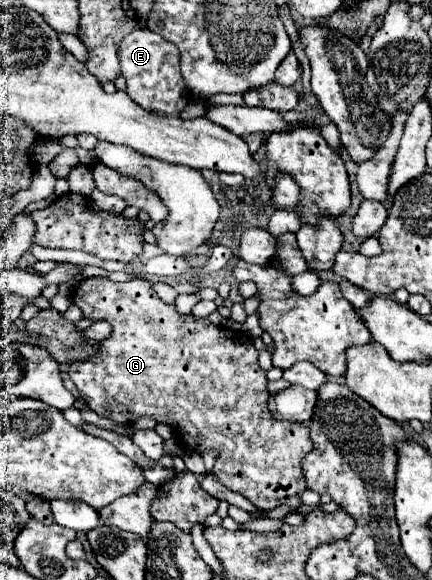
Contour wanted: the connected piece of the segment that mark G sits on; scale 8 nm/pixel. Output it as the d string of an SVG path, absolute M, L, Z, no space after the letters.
M84 278L74 288L72 304L82 310L82 318L106 320L112 324L112 336L100 344L98 352L86 360L74 362L68 370L70 380L76 384L80 398L90 410L116 424L132 424L140 418L168 424L180 434L178 444L200 456L206 450L218 450L214 476L228 490L248 498L258 510L268 512L278 506L298 510L302 506L300 494L308 488L302 472L302 458L312 450L310 428L296 422L278 422L270 416L266 406L270 398L266 390L266 372L258 366L258 352L250 336L214 326L208 318L178 314L174 306L156 298L152 284L144 278L130 282Z

